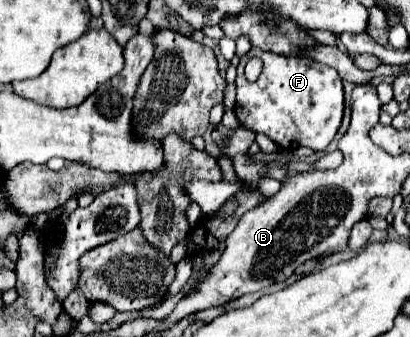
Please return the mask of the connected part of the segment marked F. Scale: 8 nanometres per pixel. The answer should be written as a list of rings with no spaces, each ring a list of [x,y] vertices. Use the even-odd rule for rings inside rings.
[[[251,49],[241,57],[237,65],[237,103],[235,113],[243,127],[253,133],[263,133],[283,149],[309,147],[313,151],[325,149],[343,117],[343,85],[333,67],[321,65],[305,57],[281,57],[261,49]],[[249,57],[263,59],[263,71],[255,83],[249,83],[243,75]]]

